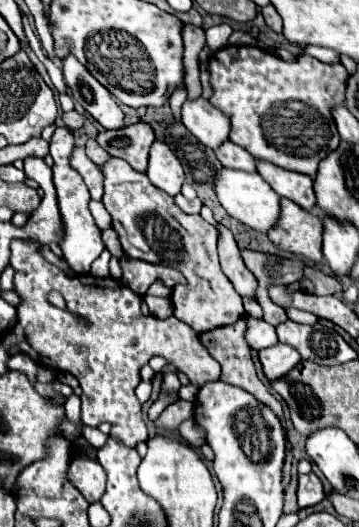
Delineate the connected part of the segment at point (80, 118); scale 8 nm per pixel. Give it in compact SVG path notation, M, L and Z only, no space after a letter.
M70 111L70 113L62 113L62 117L60 117L62 121L64 121L64 125L68 127L68 129L80 129L82 125L84 125L84 115L80 115L78 111Z

